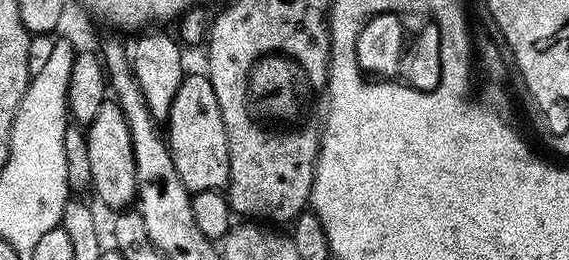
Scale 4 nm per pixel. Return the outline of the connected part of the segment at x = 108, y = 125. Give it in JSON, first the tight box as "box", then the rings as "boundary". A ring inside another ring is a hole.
{"box":[87,101,136,209],"boundary":[[[105,101],[98,109],[98,117],[87,124],[88,148],[90,149],[91,190],[108,207],[128,209],[136,198],[136,174],[134,173],[134,145],[130,145],[130,129],[126,117],[115,101]]]}

